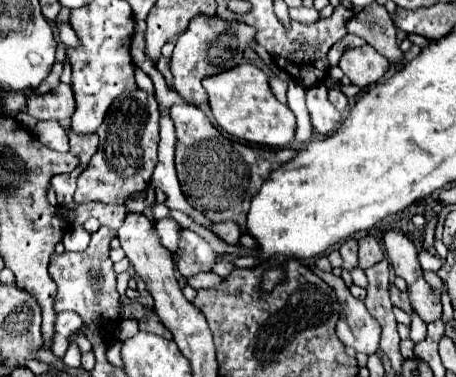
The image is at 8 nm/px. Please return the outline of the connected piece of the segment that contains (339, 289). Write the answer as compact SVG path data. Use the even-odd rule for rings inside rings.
M313 267L313 271L325 283L329 283L329 287L333 287L333 291L337 293L337 301L341 303L341 319L337 321L337 327L335 327L337 337L347 347L353 347L359 353L365 353L365 355L377 353L379 349L377 341L381 335L381 327L377 325L373 315L365 309L361 301L357 301L351 295L351 291L345 287L341 277L335 277L333 273L317 271L317 267Z

